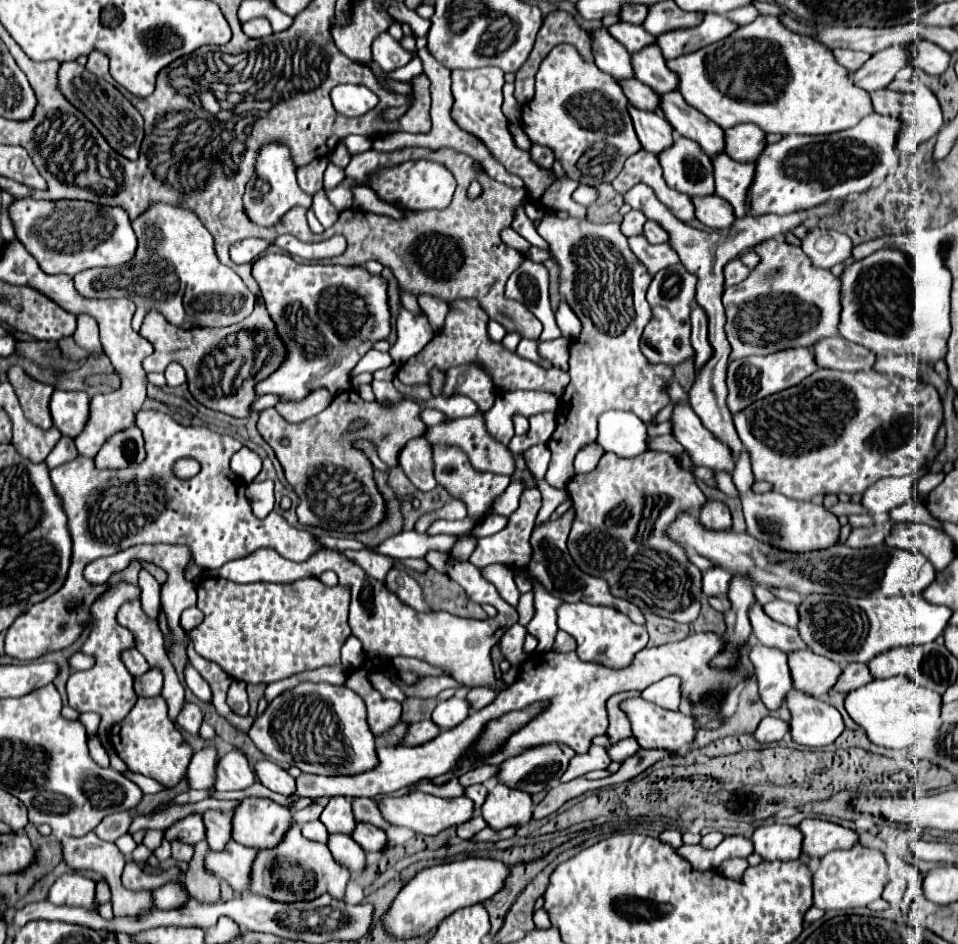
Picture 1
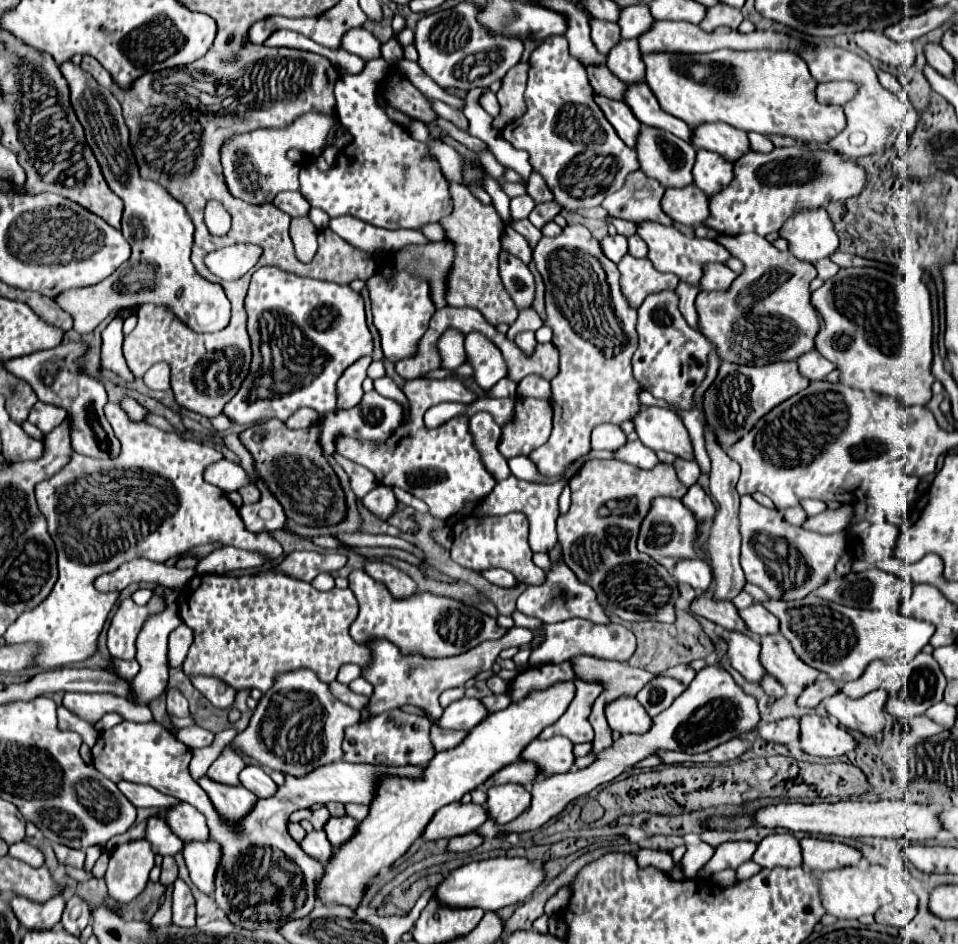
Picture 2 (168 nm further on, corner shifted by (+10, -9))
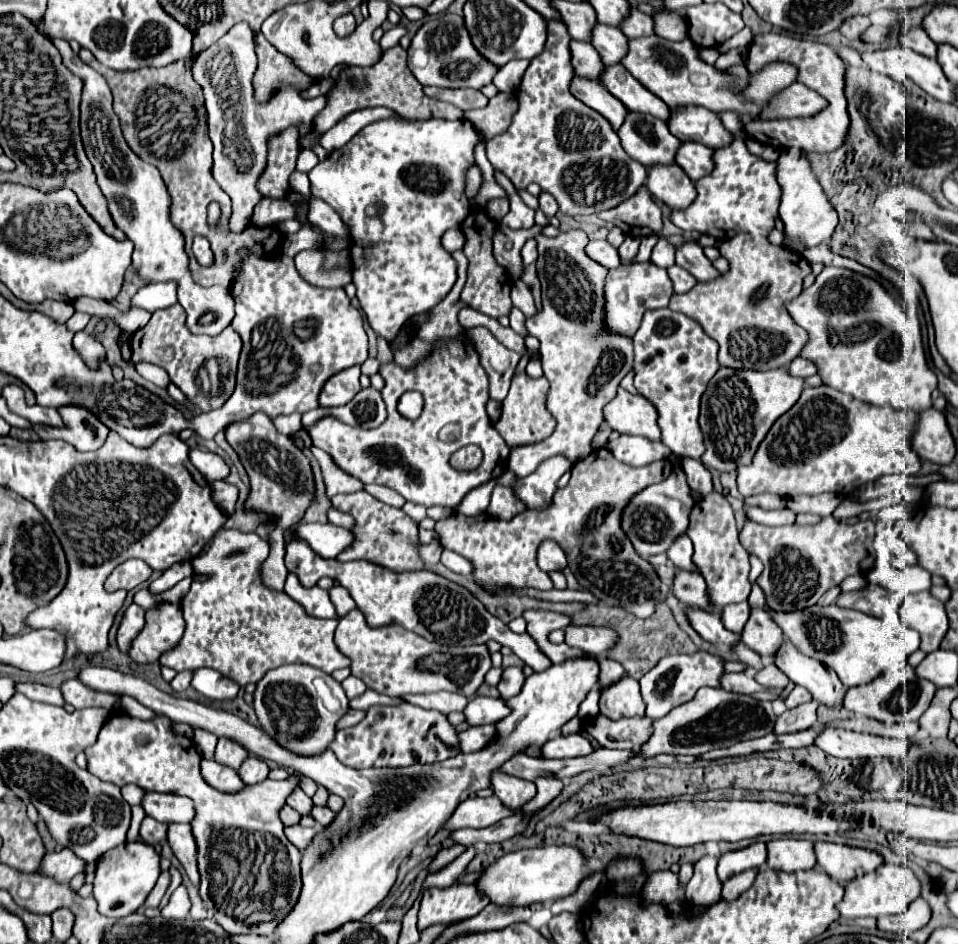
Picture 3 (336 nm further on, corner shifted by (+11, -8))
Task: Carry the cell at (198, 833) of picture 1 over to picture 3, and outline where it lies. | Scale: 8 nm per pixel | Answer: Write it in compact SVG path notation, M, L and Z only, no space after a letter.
M144 818L142 826L140 826L140 836L148 842L148 844L158 844L160 840L166 840L166 830L168 826L162 822L156 822L154 818Z

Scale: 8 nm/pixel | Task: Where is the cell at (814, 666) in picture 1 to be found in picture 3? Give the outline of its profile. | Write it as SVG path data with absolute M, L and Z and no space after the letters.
M752 608L752 614L740 634L740 640L760 656L776 656L776 650L784 642L784 634L780 626L772 620L772 616L762 608Z

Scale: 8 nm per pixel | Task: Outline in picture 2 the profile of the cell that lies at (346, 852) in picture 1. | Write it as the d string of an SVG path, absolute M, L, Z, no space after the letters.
M311 831L299 845L305 853L309 853L313 859L321 863L327 863L333 857L333 845L329 843L325 831Z

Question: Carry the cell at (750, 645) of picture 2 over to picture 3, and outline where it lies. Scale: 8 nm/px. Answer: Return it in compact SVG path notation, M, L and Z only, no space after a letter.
M688 606L686 618L690 626L708 642L724 642L728 648L732 648L736 642L740 642L740 636L724 630L720 614L718 612L708 612L696 606Z

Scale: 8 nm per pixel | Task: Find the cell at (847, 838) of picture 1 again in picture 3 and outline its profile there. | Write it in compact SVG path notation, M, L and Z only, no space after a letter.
M816 842L814 850L818 866L824 868L830 874L830 878L834 878L840 884L848 884L856 876L876 870L884 862L884 858L878 852L834 842Z

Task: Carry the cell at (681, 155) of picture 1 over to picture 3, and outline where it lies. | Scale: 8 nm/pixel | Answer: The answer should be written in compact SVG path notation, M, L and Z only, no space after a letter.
M640 112L626 114L618 136L626 154L644 166L674 164L676 146L680 146L680 140L670 134L666 122Z

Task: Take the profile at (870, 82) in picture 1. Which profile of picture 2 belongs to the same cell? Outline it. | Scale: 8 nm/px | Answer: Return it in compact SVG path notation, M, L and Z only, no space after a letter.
M853 81L819 83L817 99L821 99L821 103L841 105L841 103L847 103L849 99L853 99L857 95L857 91L859 91L859 83L853 83Z

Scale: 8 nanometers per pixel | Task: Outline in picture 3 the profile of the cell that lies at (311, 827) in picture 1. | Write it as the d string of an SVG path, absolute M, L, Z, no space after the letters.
M284 804L284 806L280 808L280 820L282 820L286 826L298 824L298 822L300 822L300 814L298 814L296 810L292 810L288 804Z

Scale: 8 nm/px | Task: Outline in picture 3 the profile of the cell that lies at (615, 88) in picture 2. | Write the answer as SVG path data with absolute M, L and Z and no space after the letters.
M572 40L570 56L572 56L572 68L576 76L584 76L592 80L600 78L600 68L604 68L604 64L600 62L600 56L596 54L596 50L592 50L592 44Z

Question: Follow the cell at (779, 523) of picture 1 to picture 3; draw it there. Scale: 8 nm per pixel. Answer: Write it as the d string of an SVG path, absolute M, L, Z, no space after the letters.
M832 516L822 518L816 526L792 524L792 526L778 526L778 528L760 526L752 520L748 520L744 530L740 532L742 546L746 550L750 550L752 554L756 554L766 566L762 576L758 578L758 584L766 594L766 606L774 612L794 612L794 610L804 610L808 606L814 606L824 592L828 592L834 586L840 586L844 578L862 574L862 572L868 574L876 560L872 540L874 540L874 522L872 520L856 522L856 524L848 526L848 524L834 520Z

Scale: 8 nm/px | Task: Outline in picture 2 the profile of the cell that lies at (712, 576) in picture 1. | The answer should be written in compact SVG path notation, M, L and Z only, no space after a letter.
M685 559L675 565L675 579L681 583L691 585L697 593L705 593L711 587L713 581L713 571L709 563L699 561L699 559Z

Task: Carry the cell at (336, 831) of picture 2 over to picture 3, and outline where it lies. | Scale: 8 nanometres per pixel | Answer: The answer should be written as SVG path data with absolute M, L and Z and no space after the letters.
M312 806L310 816L312 816L316 822L320 822L322 826L328 826L328 822L332 822L332 816L336 816L336 814L334 814L330 808L326 808L326 806Z

